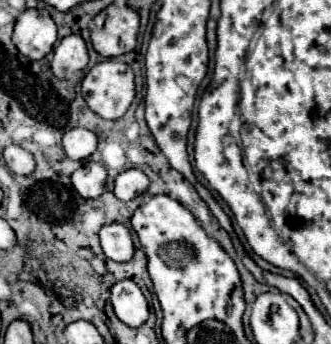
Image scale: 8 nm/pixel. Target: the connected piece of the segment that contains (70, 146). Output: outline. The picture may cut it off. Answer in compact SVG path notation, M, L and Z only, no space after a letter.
M75 127L63 135L63 149L69 159L85 161L97 149L97 135L89 129Z

